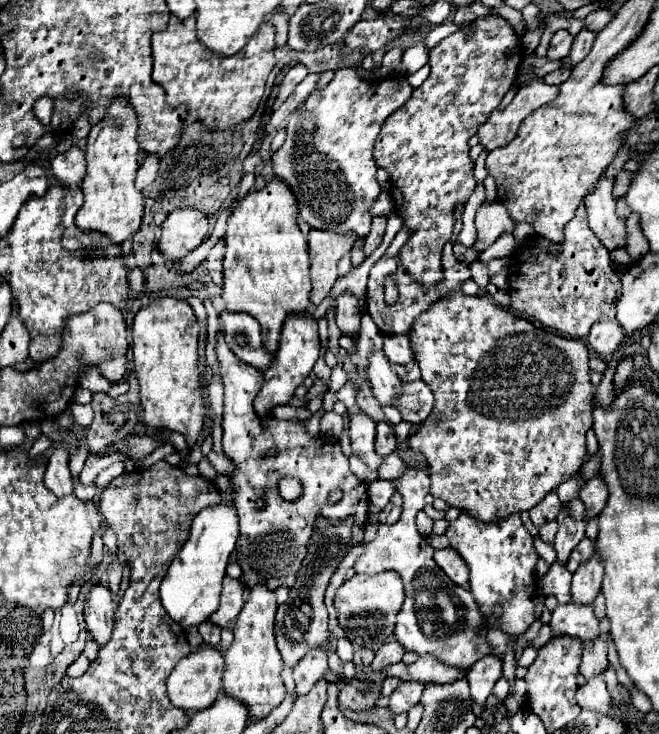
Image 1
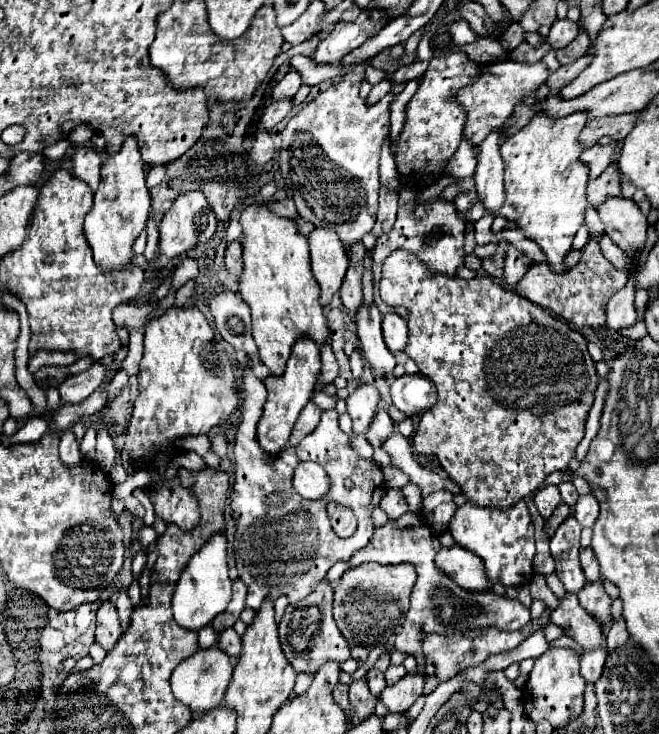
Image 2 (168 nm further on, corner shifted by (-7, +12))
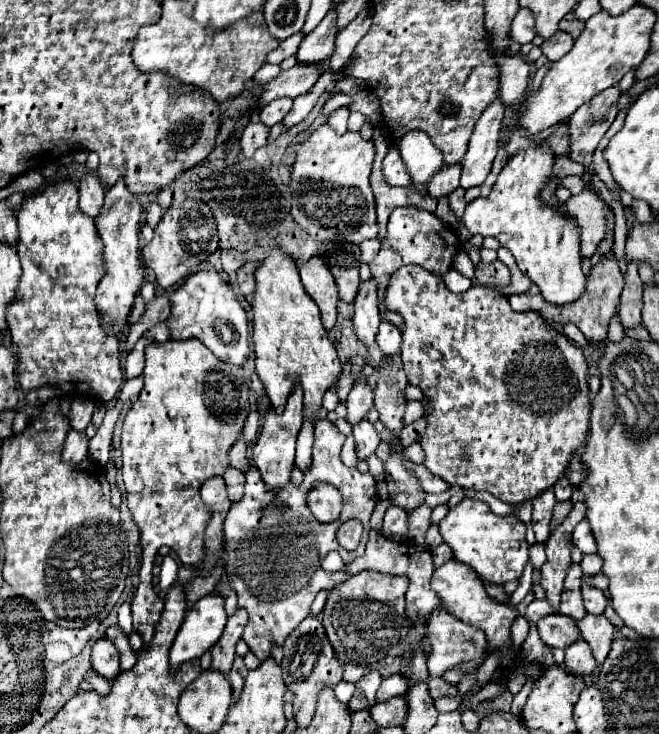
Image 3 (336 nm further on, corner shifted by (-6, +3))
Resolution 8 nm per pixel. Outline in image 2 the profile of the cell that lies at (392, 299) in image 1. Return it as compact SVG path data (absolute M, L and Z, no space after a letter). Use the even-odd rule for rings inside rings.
M394 250L386 262L384 262L384 270L382 270L382 280L380 280L380 296L388 306L404 306L408 308L408 330L410 330L410 338L408 338L408 346L406 346L406 354L418 364L420 374L428 376L438 392L438 402L420 416L420 424L418 430L412 436L412 446L416 452L420 454L432 454L440 460L442 468L446 470L446 474L462 488L462 494L480 506L488 506L488 508L510 508L514 504L518 504L522 498L532 496L546 480L548 474L552 472L566 472L570 460L576 456L576 446L580 444L580 440L584 438L584 426L586 426L586 418L588 418L588 410L594 402L594 392L598 386L598 374L596 374L596 364L590 358L588 346L586 346L586 338L582 332L570 328L566 322L558 320L556 316L552 316L550 312L546 312L544 308L540 308L538 304L514 294L512 290L506 290L504 286L500 286L494 278L490 276L476 276L472 280L464 280L460 276L442 276L442 274L430 274L428 268L424 266L422 260L418 260L414 254L406 252L406 250Z

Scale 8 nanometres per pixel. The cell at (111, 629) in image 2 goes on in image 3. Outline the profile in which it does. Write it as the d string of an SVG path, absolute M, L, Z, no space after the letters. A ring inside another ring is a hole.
M109 639L95 641L93 651L91 651L91 665L93 665L93 671L99 673L101 677L105 677L107 681L113 681L113 677L117 677L119 653L117 653L113 641L109 641Z

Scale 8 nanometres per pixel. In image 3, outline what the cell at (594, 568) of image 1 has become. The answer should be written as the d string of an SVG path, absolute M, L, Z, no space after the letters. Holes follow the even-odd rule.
M587 615L585 619L577 623L577 627L581 631L581 637L589 643L597 665L601 665L605 657L609 655L611 637L613 637L615 627L609 623L605 615Z

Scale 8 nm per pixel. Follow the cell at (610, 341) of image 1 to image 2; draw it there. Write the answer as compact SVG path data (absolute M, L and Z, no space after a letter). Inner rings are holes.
M630 278L628 284L618 290L606 306L606 328L610 332L620 332L624 328L630 328L636 322L634 312L634 280Z

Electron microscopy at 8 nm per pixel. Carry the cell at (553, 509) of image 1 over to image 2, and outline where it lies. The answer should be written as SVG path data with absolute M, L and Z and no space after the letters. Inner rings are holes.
M550 484L550 486L540 488L540 490L534 494L534 502L536 502L536 508L538 508L540 516L542 516L542 518L548 518L562 500L560 500L558 488Z

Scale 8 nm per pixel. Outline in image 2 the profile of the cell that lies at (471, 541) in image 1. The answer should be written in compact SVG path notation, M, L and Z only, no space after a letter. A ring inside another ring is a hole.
M472 502L460 506L450 520L448 526L450 534L454 536L456 544L468 548L476 556L484 560L488 580L502 582L504 586L520 586L528 584L532 576L532 560L534 560L534 526L526 508L526 502L518 502L508 510L498 508L480 508Z

